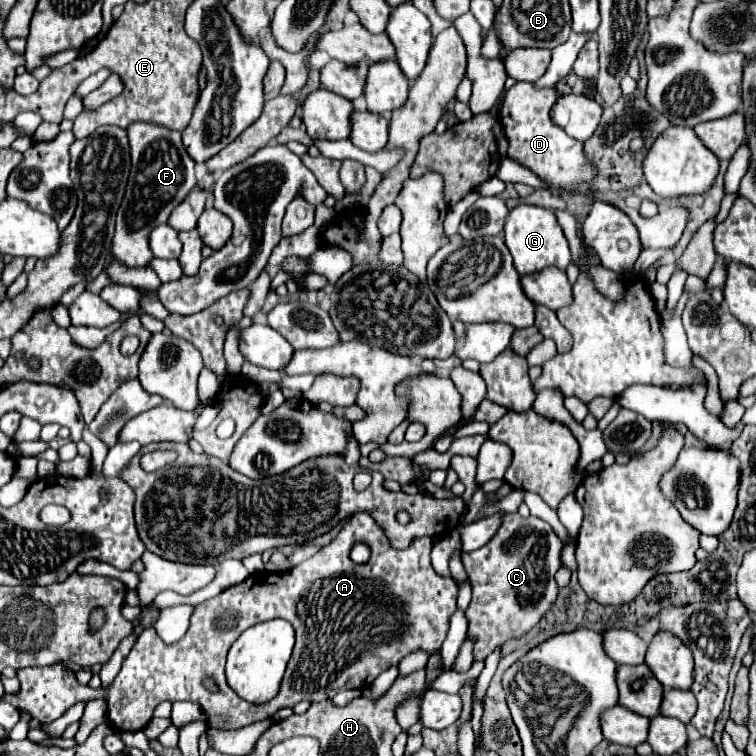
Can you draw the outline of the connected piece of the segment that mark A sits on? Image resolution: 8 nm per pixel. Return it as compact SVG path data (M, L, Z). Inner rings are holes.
M356 513L356 515L352 515L350 521L342 527L342 531L340 531L326 547L322 547L322 551L316 553L310 561L304 561L302 565L292 567L290 571L286 571L286 573L282 573L282 575L280 575L280 573L270 573L270 571L254 573L254 575L250 575L246 581L242 581L242 583L238 583L238 585L234 585L234 587L222 591L218 597L208 599L208 601L196 605L194 611L192 611L190 627L188 627L186 635L184 635L180 641L172 643L172 645L166 645L166 643L158 637L158 633L150 627L152 619L156 617L156 611L148 611L148 613L144 615L144 617L146 617L146 619L144 619L144 625L146 625L146 627L144 627L144 631L140 633L140 637L136 639L132 651L128 653L128 657L126 657L126 661L124 661L120 673L116 675L116 679L114 679L114 689L112 689L112 691L106 693L104 689L90 689L90 687L86 687L86 685L84 685L84 687L78 685L78 687L74 689L74 675L66 675L66 665L56 663L56 665L46 665L46 667L24 667L24 669L18 669L20 693L18 693L18 695L8 695L6 699L8 699L10 703L14 703L18 709L30 711L32 717L34 717L36 721L40 721L42 725L46 725L46 723L52 723L52 721L56 721L58 717L62 717L62 713L64 713L66 709L70 709L76 701L88 701L88 699L98 699L98 697L100 697L100 699L106 699L106 703L108 703L108 707L110 707L108 719L110 719L120 731L138 731L138 729L144 729L144 725L152 719L154 707L156 707L158 703L166 701L166 699L168 699L168 701L192 701L192 703L198 703L198 705L202 707L202 711L208 715L208 727L210 727L210 729L230 731L230 729L242 729L242 727L246 727L246 725L250 725L250 723L256 723L256 721L262 721L262 719L270 719L270 717L272 717L276 711L280 711L282 707L294 707L298 701L324 701L324 699L334 697L340 689L354 689L354 687L360 689L360 687L368 687L382 671L386 671L388 667L400 663L404 655L408 655L408 653L412 653L412 651L416 651L416 649L424 649L424 651L428 651L428 653L432 655L434 651L438 651L438 649L442 647L442 641L444 641L446 631L448 631L448 619L450 619L452 611L456 611L458 585L456 585L454 579L438 577L438 575L432 571L432 565L430 565L430 551L432 551L432 539L430 539L430 537L416 537L416 539L410 543L408 549L394 549L394 547L390 545L390 541L386 539L384 529L374 521L374 517L372 517L370 513ZM356 541L366 541L366 543L370 545L370 549L372 549L372 557L370 557L370 561L368 561L366 565L356 565L356 563L352 563L350 557L348 557L348 553L350 553L350 549L352 549L352 545L354 545ZM276 617L286 619L286 621L292 623L292 627L294 627L294 631L296 631L296 645L294 645L294 653L292 653L292 659L290 659L288 669L286 669L286 675L284 675L284 683L282 683L280 695L278 695L276 699L272 699L272 703L266 703L264 707L256 707L256 705L244 703L244 699L240 699L240 697L238 697L236 693L232 693L232 689L228 687L226 675L224 675L226 655L228 655L228 649L232 647L232 643L242 635L242 631L246 631L248 627L252 627L252 625L256 625L256 623L260 623L260 621L270 621L270 619L276 619ZM202 679L214 679L214 681L218 683L216 695L200 695L200 681L202 681Z

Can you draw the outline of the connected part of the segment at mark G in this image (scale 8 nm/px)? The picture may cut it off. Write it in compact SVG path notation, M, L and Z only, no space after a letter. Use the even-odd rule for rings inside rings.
M536 205L514 207L504 225L504 241L514 257L514 267L520 275L530 275L550 265L564 271L572 261L568 241L562 233L562 227L556 221L556 215L544 207L536 207Z

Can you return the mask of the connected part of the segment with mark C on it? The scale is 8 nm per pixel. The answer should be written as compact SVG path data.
M504 517L496 535L480 547L480 551L462 555L464 569L472 583L472 601L466 617L470 623L468 635L476 639L476 661L484 661L498 645L530 631L552 607L558 595L554 575L562 565L560 553L562 541L542 519Z

